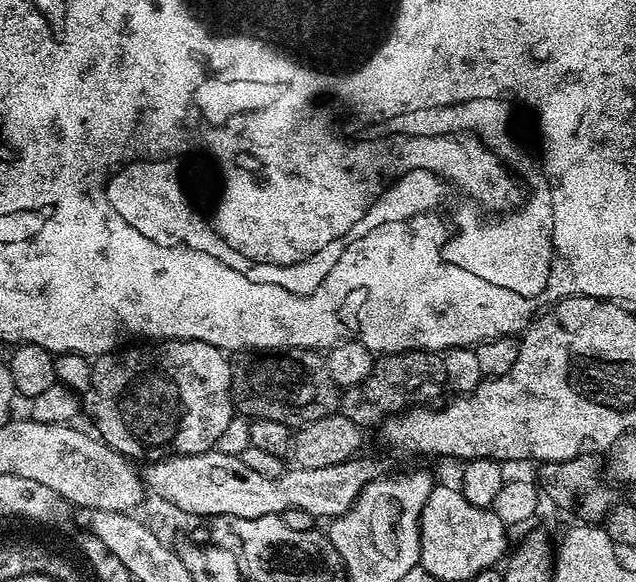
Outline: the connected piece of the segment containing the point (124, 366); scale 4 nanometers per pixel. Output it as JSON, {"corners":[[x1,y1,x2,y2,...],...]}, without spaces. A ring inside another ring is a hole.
{"corners":[[165,338,162,340,151,340,146,344,135,344,139,346,131,345,127,344,122,348,116,348,110,354,98,355,92,361,93,380,91,381,91,387,81,395,81,406,85,414,88,414,95,421,95,427,93,427,94,433,102,438,103,441,109,443,118,454,128,456,143,454,146,450,153,449,154,446,167,446,170,442,173,448,172,451,181,454,200,454,212,449,231,418,237,414,234,401,231,397,231,362,228,355,220,350,218,346,202,342,201,340,193,340,192,338]]}

